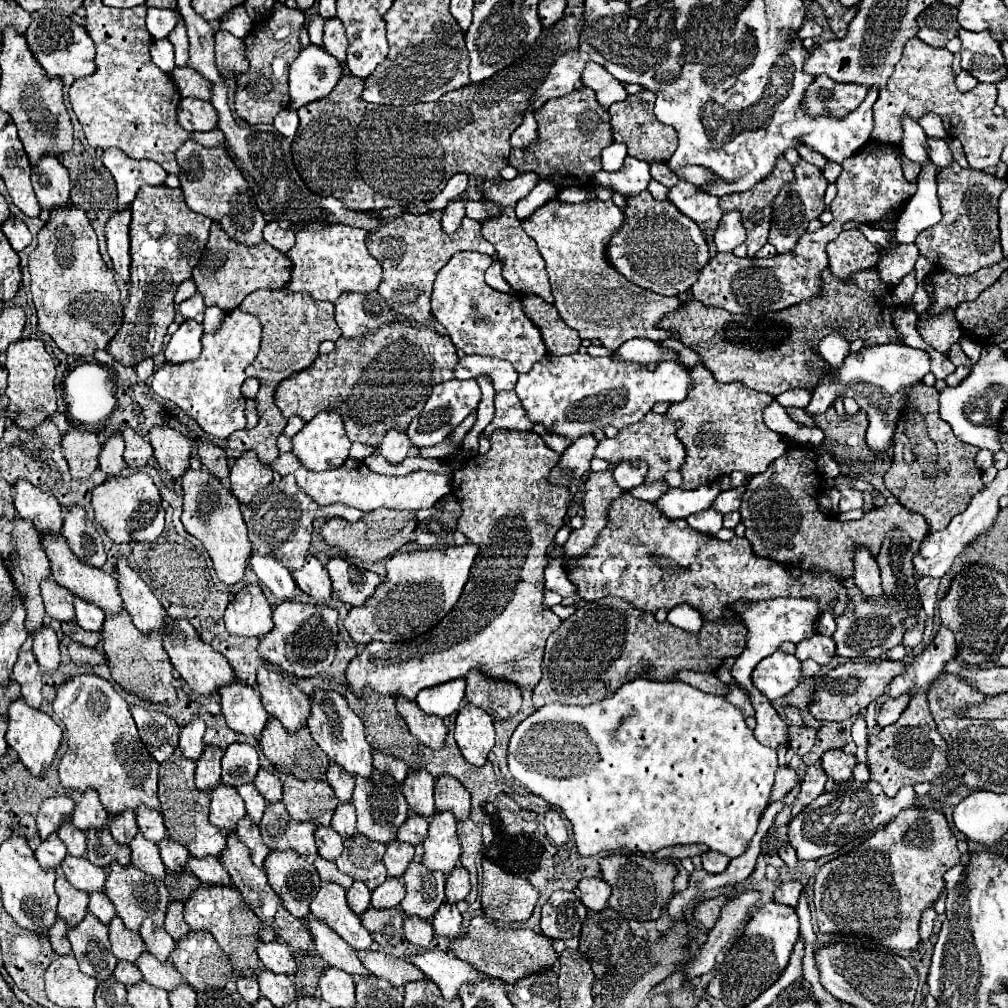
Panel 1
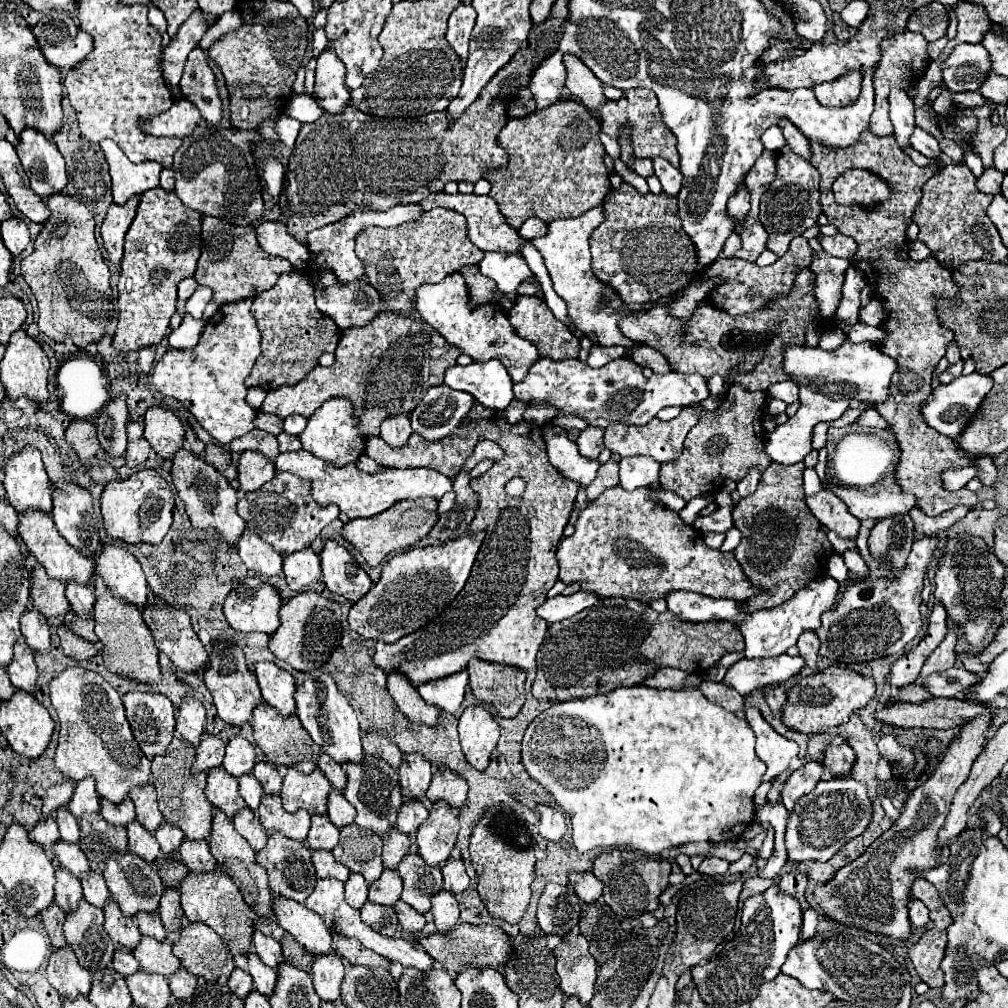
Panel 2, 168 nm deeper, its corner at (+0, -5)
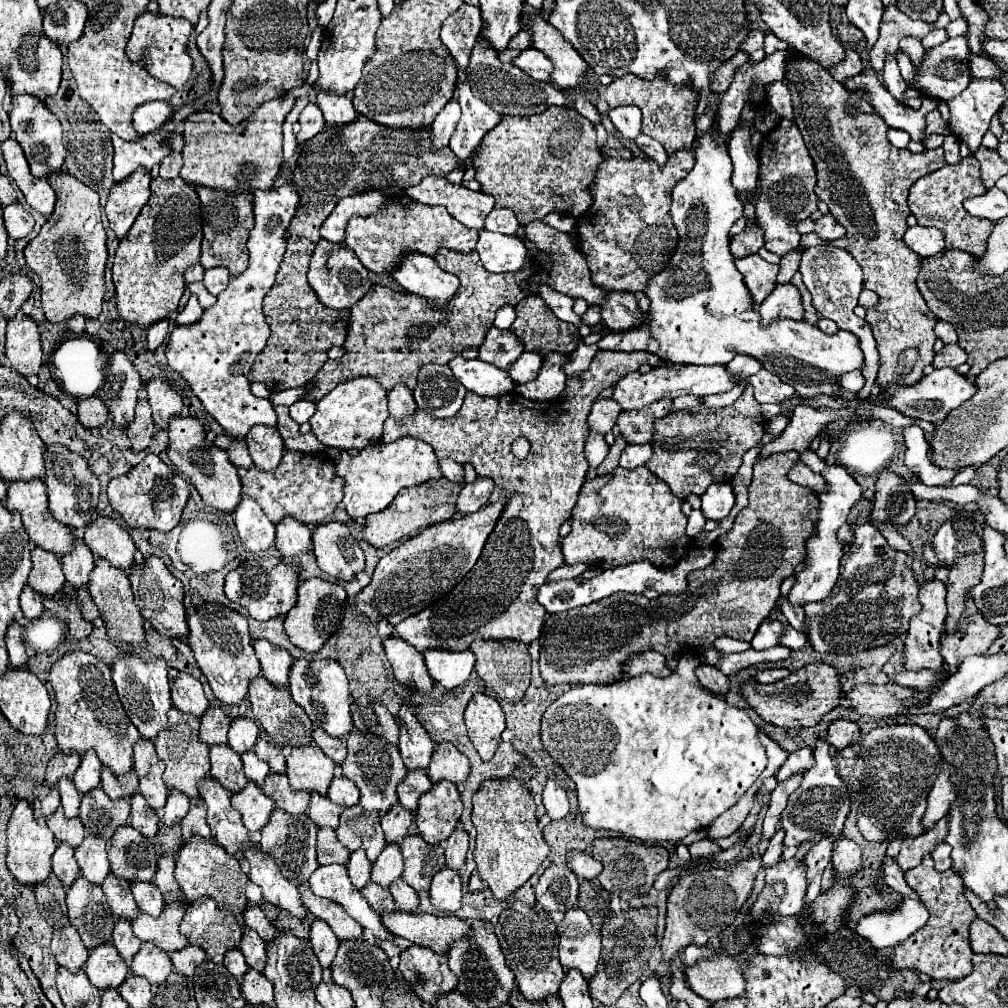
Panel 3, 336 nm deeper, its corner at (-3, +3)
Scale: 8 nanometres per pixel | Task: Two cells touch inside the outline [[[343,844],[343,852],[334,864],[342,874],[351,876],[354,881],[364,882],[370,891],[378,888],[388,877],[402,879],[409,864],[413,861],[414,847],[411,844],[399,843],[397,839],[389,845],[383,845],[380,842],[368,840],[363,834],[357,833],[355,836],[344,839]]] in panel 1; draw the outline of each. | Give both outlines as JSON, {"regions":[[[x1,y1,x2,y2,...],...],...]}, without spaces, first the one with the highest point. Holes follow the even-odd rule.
{"regions":[[[360,833,344,839,343,844,343,852,334,862,342,874,364,882,370,891,387,880,388,872,383,864,386,845,368,840]],[[397,839,386,845,383,864,391,879,402,879,411,861,413,861,414,847,411,844,399,843]]]}

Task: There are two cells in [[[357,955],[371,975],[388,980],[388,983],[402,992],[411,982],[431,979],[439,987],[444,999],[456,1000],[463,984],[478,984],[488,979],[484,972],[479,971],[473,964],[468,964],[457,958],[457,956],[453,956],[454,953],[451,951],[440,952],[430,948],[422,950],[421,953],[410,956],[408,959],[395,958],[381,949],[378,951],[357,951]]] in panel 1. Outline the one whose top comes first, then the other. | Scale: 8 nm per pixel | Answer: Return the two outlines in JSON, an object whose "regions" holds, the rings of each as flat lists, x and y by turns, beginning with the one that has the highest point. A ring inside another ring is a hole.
{"regions":[[[430,948,408,958,427,979,437,984,443,998,447,1000,458,999,463,984,478,984,488,979,473,964,463,962,453,955,451,951,440,952]],[[381,949,357,951,357,955,371,975,388,980,388,983,402,992,411,982,428,980,417,966,409,962,409,959,395,958]]]}

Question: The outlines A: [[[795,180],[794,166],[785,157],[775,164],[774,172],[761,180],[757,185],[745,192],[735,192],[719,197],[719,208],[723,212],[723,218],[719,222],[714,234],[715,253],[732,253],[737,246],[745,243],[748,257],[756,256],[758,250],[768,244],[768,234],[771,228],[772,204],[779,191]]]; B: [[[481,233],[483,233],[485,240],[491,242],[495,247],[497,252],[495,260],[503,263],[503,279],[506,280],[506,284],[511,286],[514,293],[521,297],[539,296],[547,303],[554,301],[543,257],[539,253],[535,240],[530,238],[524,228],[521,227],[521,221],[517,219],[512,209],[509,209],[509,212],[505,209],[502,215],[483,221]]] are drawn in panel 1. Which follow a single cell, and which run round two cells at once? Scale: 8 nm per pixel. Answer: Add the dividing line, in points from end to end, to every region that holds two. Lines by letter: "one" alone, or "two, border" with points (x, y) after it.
A: two, border (723, 213), (732, 210), (736, 210), (739, 213), (745, 230), (745, 242)
B: one

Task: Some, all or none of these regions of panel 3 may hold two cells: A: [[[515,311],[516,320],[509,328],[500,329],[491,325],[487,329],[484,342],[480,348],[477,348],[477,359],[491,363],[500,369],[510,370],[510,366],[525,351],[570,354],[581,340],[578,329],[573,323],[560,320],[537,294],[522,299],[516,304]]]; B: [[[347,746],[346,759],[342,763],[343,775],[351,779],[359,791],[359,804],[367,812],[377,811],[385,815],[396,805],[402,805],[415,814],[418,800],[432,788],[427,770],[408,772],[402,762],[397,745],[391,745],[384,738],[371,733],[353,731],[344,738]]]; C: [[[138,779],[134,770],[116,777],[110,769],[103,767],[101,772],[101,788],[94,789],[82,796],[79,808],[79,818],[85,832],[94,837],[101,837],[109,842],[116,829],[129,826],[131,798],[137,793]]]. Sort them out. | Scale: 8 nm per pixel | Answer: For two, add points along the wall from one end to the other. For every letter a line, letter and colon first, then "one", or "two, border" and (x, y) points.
A: two, border (508, 328), (521, 340), (525, 350)
B: two, border (408, 772), (396, 788), (399, 804)
C: two, border (101, 787), (112, 800), (117, 798), (128, 798), (130, 800)

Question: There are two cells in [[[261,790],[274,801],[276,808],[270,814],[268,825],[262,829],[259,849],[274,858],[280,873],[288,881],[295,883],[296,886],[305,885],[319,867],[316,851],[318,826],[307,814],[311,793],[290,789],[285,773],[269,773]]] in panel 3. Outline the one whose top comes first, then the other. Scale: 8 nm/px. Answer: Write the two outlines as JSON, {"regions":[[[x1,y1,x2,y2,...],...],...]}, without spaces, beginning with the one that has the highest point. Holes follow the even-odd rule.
{"regions":[[[269,773,261,790,274,801,276,808,292,815,292,817,308,812,311,793,290,789,285,773]],[[274,808,268,825,262,829,259,849,274,858,280,873,296,886,305,885,312,873,319,867,317,860,318,826,310,820,308,814,292,817,281,809]]]}

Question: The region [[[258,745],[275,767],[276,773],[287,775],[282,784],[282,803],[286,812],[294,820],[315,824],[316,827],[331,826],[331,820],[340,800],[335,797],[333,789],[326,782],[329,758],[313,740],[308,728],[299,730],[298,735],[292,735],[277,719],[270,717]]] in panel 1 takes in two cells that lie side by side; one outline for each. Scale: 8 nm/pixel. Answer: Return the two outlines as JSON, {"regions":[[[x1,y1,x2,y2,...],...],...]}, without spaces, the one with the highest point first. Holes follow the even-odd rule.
{"regions":[[[270,717,267,727,263,730,262,738,259,738,258,745,265,757,275,767,276,773,291,774,298,780,326,781,326,773,330,764,329,758,313,740,308,728,299,730,298,735,292,735,277,719]],[[289,774,282,784,282,803,294,820,329,827,340,800,326,781,298,780]]]}

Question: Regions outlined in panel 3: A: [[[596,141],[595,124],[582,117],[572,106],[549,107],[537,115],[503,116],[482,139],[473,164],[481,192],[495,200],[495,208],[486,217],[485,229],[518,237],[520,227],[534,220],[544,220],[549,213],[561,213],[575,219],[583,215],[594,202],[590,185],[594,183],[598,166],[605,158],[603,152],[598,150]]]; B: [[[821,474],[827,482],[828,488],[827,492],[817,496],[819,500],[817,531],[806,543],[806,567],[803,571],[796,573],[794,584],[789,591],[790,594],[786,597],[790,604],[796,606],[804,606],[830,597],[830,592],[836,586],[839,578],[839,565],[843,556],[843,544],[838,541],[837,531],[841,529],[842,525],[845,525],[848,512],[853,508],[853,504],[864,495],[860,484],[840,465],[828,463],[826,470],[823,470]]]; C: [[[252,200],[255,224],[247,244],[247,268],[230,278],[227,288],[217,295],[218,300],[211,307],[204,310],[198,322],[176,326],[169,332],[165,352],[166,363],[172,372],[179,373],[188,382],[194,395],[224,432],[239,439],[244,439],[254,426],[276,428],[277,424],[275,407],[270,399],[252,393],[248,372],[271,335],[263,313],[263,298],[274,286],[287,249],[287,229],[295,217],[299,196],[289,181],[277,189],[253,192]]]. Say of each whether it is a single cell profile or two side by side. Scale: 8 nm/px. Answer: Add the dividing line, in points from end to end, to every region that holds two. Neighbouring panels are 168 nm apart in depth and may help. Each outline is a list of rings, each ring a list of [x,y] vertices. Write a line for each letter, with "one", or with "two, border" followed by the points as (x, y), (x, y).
A: two, border (495, 208), (508, 208), (522, 225)
B: one
C: one

